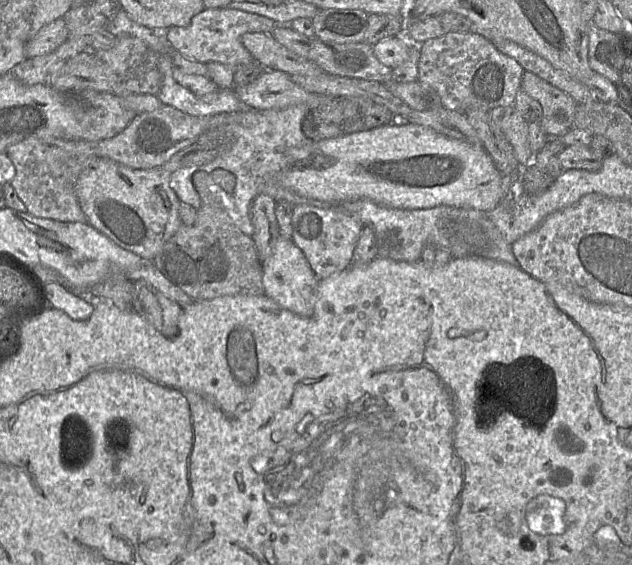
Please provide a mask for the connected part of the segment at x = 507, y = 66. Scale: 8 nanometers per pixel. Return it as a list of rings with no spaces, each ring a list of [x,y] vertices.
[[[448,32],[424,41],[419,47],[417,80],[439,95],[444,108],[464,113],[467,109],[490,111],[514,104],[524,69],[479,33]]]

